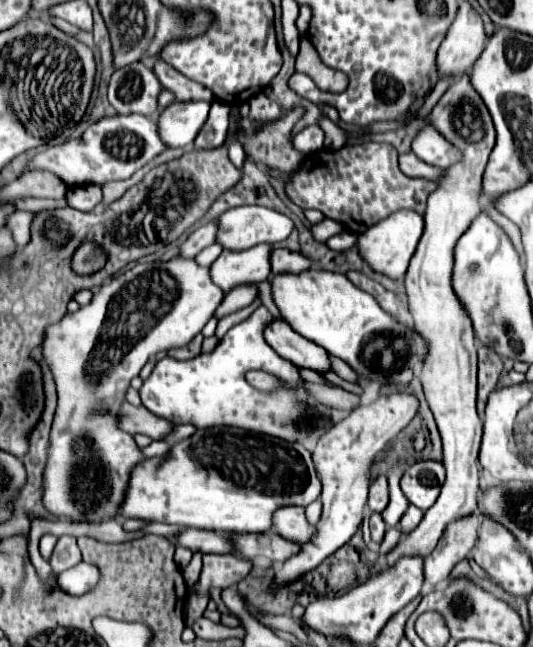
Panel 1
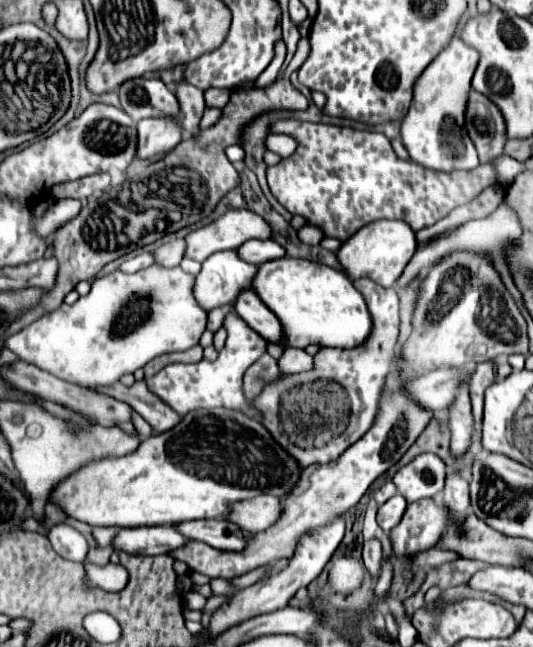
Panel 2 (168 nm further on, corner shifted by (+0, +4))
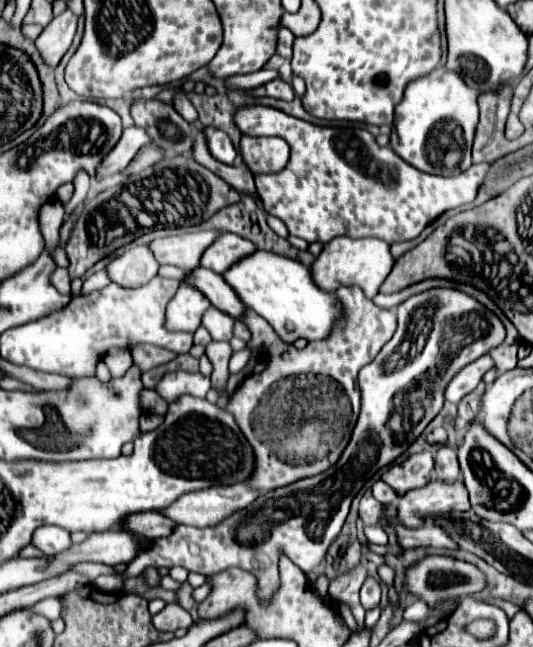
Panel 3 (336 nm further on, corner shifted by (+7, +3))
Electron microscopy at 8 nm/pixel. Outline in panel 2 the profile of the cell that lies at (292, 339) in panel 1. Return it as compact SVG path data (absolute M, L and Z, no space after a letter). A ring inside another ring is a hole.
M253 289L239 291L237 299L233 301L233 311L251 327L255 329L263 339L281 343L283 341L283 329L279 319L273 315L271 309L263 305L263 301L257 297Z

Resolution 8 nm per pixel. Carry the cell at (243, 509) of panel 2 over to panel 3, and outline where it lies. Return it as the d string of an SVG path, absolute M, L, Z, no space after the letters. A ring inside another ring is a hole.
M248 484L216 486L180 496L170 508L162 510L162 514L178 524L206 528L220 524L224 518L232 516L232 512L240 512L240 508L246 508L258 496L260 490Z

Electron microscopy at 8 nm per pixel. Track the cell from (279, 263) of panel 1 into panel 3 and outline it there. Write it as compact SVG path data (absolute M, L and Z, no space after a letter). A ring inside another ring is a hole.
M224 234L216 240L216 244L212 244L200 260L200 266L224 274L230 266L234 266L238 260L254 254L258 248L250 242L244 240L242 236L232 236L232 234Z

